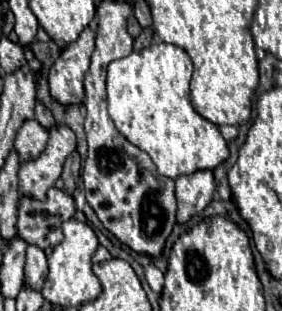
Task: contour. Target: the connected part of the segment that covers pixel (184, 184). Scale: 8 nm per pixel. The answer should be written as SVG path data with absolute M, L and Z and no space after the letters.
M197 170L193 174L177 176L177 222L187 222L191 216L197 216L213 198L215 178L211 170Z

